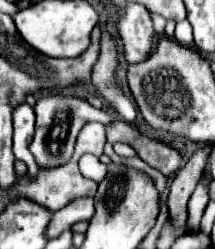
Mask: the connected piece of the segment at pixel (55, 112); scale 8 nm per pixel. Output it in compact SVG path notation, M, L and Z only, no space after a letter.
M45 96L37 100L37 128L35 136L29 144L31 154L35 156L39 168L55 168L67 162L73 154L73 144L77 138L77 132L91 120L97 120L101 124L113 122L113 116L105 110L93 108L89 102L73 98L73 96Z

